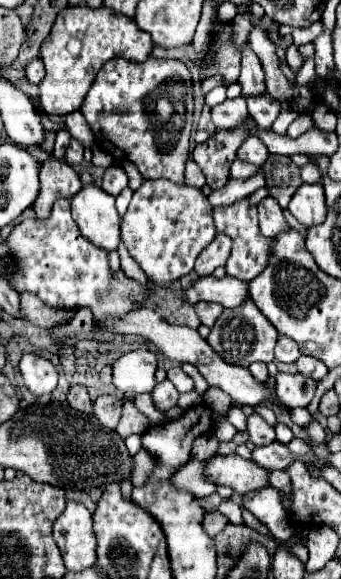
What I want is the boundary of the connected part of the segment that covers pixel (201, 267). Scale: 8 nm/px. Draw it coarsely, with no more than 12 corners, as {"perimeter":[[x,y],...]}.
{"perimeter":[[218,234],[196,260],[198,278],[226,266],[230,238]]}

